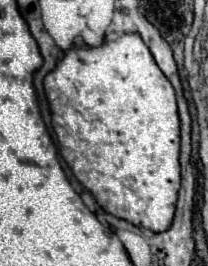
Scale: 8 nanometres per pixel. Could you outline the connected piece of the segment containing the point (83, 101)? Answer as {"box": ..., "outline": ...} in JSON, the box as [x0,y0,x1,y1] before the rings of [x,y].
{"box":[44,34,180,234],"outline":[[[122,34],[96,48],[72,48],[58,62],[56,70],[44,78],[44,88],[60,154],[78,182],[92,192],[100,208],[138,228],[148,228],[156,234],[166,232],[172,224],[180,190],[180,122],[174,88],[156,66],[142,38],[138,34]]]}

